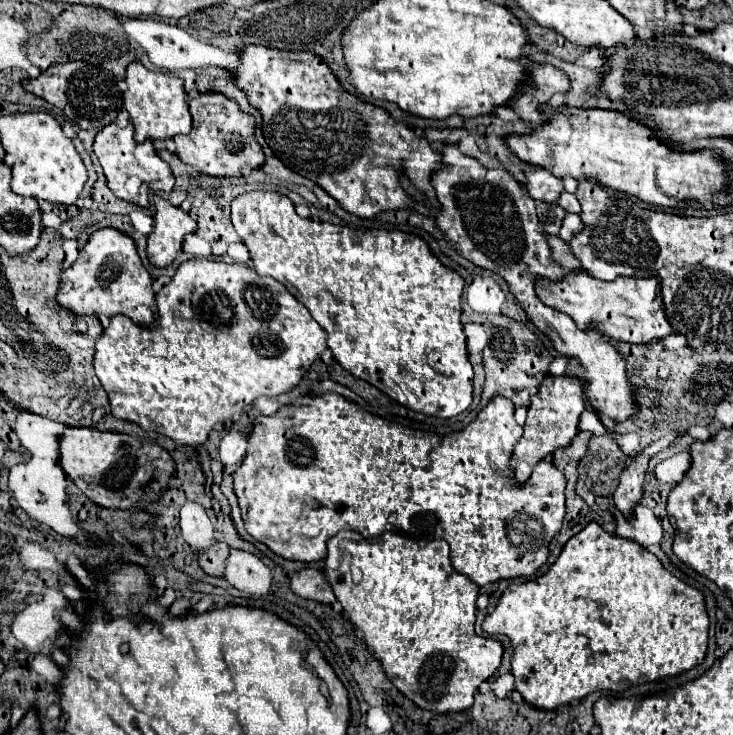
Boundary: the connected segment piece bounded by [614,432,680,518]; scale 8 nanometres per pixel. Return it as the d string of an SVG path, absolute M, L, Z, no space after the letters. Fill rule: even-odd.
M672 432L664 438L660 438L658 442L646 446L642 450L640 456L636 456L630 466L624 470L624 474L620 476L620 486L616 488L616 494L614 494L614 502L616 502L616 508L626 516L626 518L634 518L634 506L640 502L640 496L642 496L642 486L644 486L644 480L646 480L646 472L648 472L648 460L654 458L660 450L668 448L674 438L678 436L680 432Z

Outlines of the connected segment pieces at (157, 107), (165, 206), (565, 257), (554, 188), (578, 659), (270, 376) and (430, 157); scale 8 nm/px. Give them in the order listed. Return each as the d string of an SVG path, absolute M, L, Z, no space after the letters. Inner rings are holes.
M136 60L126 68L126 84L128 90L124 92L124 110L130 114L130 122L134 124L134 138L138 142L166 140L190 132L192 120L190 120L190 110L186 102L188 96L184 92L182 78L172 74L152 72Z
M154 196L154 208L154 230L148 236L148 260L156 268L164 268L172 264L182 250L186 234L196 230L196 220L160 196Z
M548 236L548 244L552 248L552 256L556 258L556 262L568 270L568 272L576 272L576 270L584 270L580 266L580 262L576 262L576 256L572 254L570 246L566 242L562 242L558 236Z
M542 168L524 170L524 188L534 200L548 202L548 204L554 204L564 190L562 180Z
M590 522L582 532L578 532L576 536L572 536L566 542L562 554L558 556L558 560L552 564L552 568L544 576L540 576L536 580L528 580L524 584L512 584L502 594L494 612L488 614L486 620L482 622L482 630L488 634L504 634L510 638L512 650L514 650L512 652L512 674L516 678L514 688L522 694L522 698L530 706L538 706L544 710L552 710L560 704L568 704L573 700L581 700L596 690L622 692L634 684L654 682L654 680L664 678L664 676L676 676L680 672L686 672L686 670L702 664L702 660L706 656L706 648L708 648L708 614L706 614L706 606L704 606L704 596L696 588L684 584L676 576L672 576L660 564L660 560L652 552L648 552L644 546L640 546L632 540L612 536L612 534L604 532L596 522Z
M188 260L180 264L176 276L172 278L170 284L166 284L158 292L158 320L152 326L140 326L134 324L126 316L114 316L110 318L110 326L104 330L100 340L96 342L96 354L94 354L94 370L98 380L102 382L102 388L106 390L110 398L110 410L114 418L136 422L142 430L152 430L158 432L166 438L172 438L178 446L200 446L208 440L208 434L214 428L224 426L232 416L242 414L248 406L254 404L256 398L260 396L278 396L288 390L292 390L302 376L308 372L312 362L320 358L320 354L326 350L326 332L314 322L310 316L308 308L300 304L280 282L272 278L262 278L258 276L250 266L246 264L224 264L224 262L210 262L210 260Z
M244 44L238 52L238 58L240 66L230 74L234 76L236 86L246 92L250 106L260 112L260 128L272 152L280 158L280 162L284 162L284 166L324 188L346 212L360 218L372 218L384 210L414 206L416 202L400 188L402 168L408 180L426 194L428 202L434 206L438 204L434 188L430 186L430 172L440 168L440 152L432 150L424 138L414 136L406 124L396 122L386 110L346 92L336 74L324 64L320 56Z

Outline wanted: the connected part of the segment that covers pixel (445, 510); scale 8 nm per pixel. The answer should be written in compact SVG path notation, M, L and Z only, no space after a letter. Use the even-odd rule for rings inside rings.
M334 392L316 396L310 406L282 406L274 416L256 418L254 432L250 434L246 458L242 466L234 472L234 488L236 488L236 498L238 498L240 512L242 512L244 528L252 538L266 544L274 554L286 560L296 560L296 562L316 562L316 560L326 558L326 542L332 536L336 536L340 530L350 528L350 530L356 530L364 538L374 538L374 536L380 536L382 532L402 532L402 534L408 534L410 538L424 538L424 540L442 538L450 544L450 562L456 568L456 572L462 576L468 576L478 586L486 586L502 578L530 576L546 562L548 546L562 528L562 520L566 514L566 506L564 506L566 478L554 464L540 464L538 468L534 468L532 478L528 482L524 484L516 482L514 470L510 466L510 458L512 458L514 444L518 442L518 436L520 436L520 426L514 420L514 404L500 394L496 394L488 402L488 406L480 410L480 414L474 418L474 422L468 428L442 436L442 438L438 434L386 422L380 416L360 410L354 402L348 402L340 394L334 394Z

